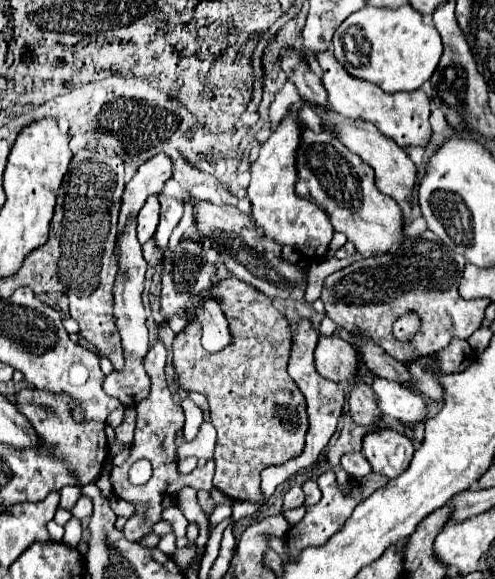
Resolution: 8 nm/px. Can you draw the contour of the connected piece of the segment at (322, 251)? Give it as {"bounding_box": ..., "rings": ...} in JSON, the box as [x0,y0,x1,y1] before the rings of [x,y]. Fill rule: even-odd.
{"bounding_box":[249,110,333,260],"rings":[[[291,110],[261,146],[259,158],[251,166],[249,198],[253,204],[253,220],[263,226],[265,236],[269,236],[271,240],[279,240],[281,246],[295,246],[299,254],[309,260],[321,260],[327,254],[327,246],[333,238],[333,228],[323,210],[295,194],[295,154],[301,144],[301,130],[303,124],[299,118],[299,110]]]}

